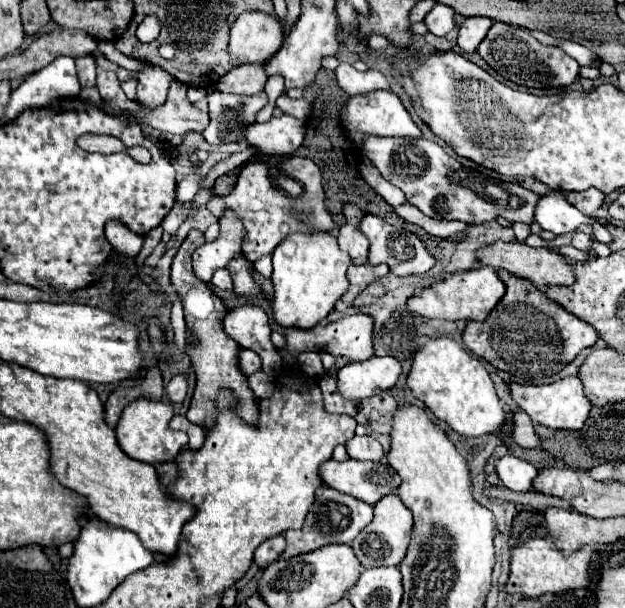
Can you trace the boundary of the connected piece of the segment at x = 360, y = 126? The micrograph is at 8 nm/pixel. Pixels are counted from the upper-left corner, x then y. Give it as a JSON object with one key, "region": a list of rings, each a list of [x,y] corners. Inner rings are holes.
{"region":[[[371,91],[367,95],[349,97],[345,107],[339,113],[341,125],[345,129],[345,137],[355,141],[357,147],[363,147],[363,139],[369,135],[383,135],[383,137],[421,137],[421,131],[411,121],[409,113],[401,105],[401,99],[393,91]]]}

